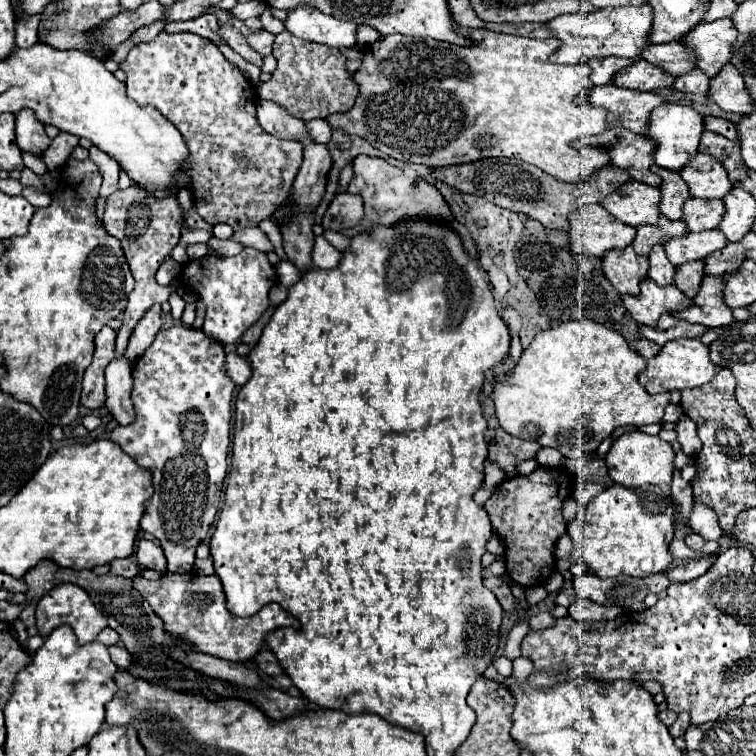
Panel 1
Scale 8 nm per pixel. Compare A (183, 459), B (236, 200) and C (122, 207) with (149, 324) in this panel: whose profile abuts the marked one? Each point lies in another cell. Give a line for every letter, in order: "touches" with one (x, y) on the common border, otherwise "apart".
A: touches (148, 347)
B: apart
C: touches (137, 324)

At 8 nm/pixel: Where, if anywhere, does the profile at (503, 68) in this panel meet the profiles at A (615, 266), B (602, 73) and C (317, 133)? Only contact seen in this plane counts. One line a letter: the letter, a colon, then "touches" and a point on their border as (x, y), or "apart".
A: apart
B: touches (590, 72)
C: touches (329, 124)

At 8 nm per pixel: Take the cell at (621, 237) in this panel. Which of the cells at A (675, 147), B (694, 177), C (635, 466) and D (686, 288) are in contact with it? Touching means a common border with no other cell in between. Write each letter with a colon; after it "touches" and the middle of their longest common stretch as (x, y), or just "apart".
A: apart
B: apart
C: apart
D: apart

